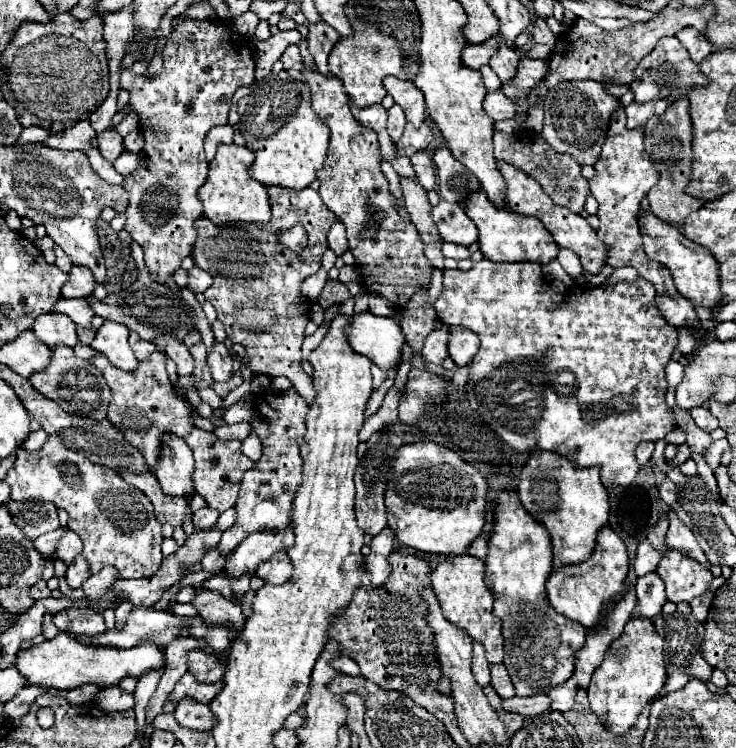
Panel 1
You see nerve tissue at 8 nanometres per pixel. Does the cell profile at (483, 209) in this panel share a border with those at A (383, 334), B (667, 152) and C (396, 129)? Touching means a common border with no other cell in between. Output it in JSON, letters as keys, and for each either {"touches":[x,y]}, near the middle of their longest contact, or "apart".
{"A":"apart","B":"apart","C":"apart"}

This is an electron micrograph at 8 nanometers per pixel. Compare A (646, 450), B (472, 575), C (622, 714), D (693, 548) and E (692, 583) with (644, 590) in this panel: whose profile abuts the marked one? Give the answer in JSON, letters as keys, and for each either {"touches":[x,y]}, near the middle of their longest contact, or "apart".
{"A":"apart","B":"apart","C":{"touches":[644,617]},"D":"apart","E":{"touches":[664,584]}}

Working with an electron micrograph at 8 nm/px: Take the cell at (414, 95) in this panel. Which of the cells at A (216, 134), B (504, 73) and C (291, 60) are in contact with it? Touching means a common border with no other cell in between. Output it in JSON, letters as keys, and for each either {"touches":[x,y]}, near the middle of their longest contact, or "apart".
{"A":"apart","B":"apart","C":"apart"}

